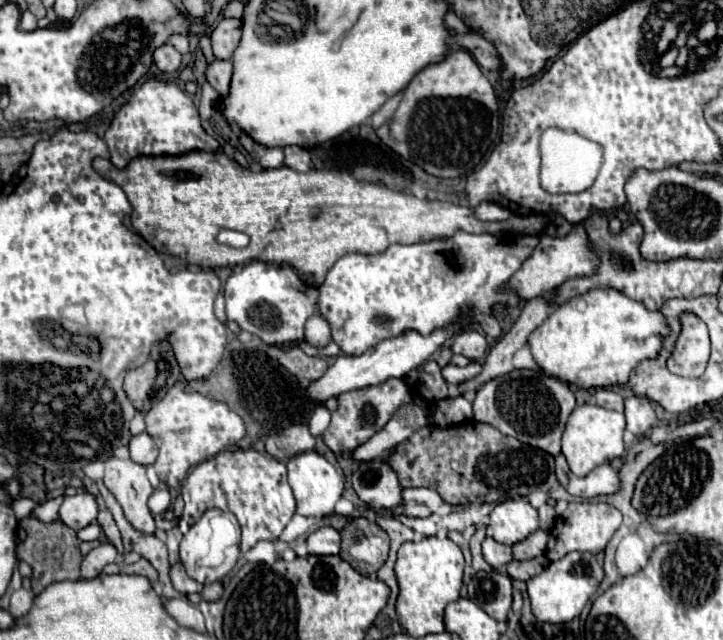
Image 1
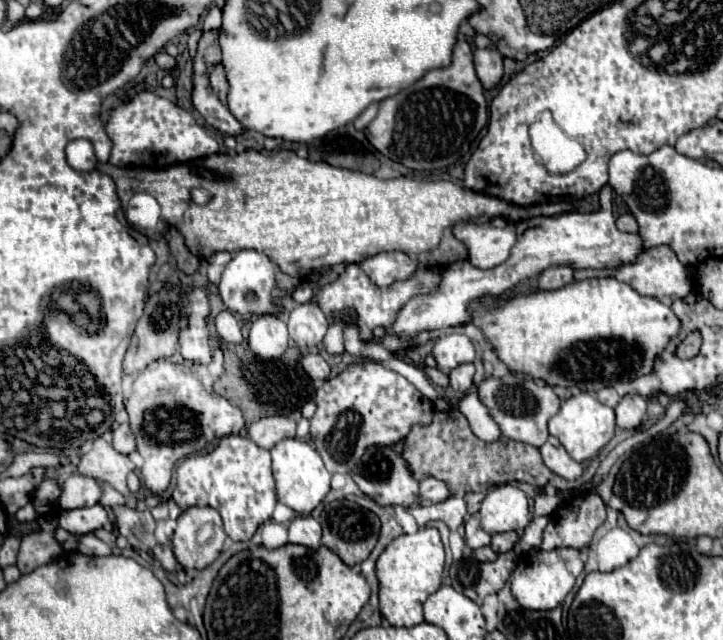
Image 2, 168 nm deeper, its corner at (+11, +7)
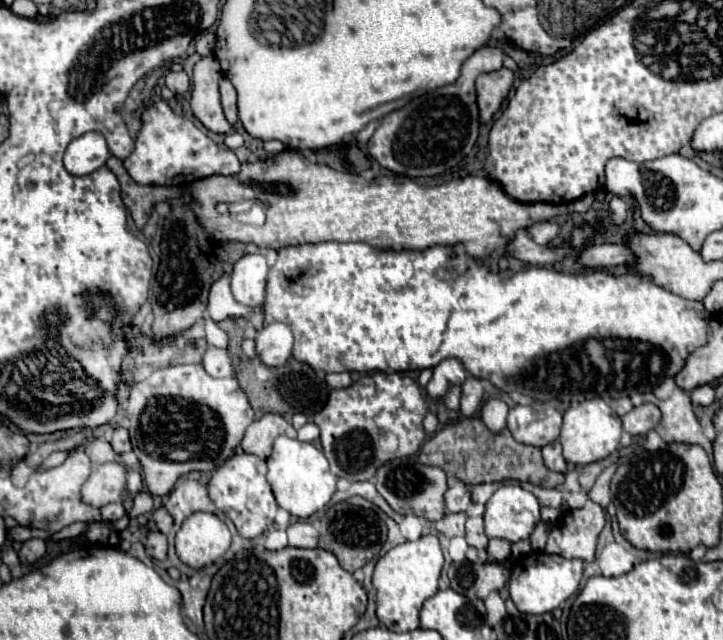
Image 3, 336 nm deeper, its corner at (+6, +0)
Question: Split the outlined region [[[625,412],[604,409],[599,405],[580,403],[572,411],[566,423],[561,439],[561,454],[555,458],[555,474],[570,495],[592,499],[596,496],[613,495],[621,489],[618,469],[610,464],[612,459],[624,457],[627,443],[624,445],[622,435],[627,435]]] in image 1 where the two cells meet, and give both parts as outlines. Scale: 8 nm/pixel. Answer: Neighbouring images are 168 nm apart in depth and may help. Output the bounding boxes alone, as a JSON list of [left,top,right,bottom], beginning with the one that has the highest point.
[[561,403,627,477],[555,454,621,499]]

